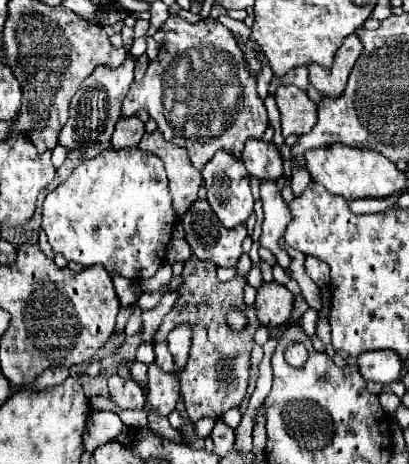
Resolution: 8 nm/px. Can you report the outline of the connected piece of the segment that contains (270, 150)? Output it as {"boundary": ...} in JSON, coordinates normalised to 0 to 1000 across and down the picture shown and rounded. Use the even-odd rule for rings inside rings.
{"boundary":[[[606,304],[592,347],[601,369],[636,390],[680,390],[689,381],[689,338],[670,308]]]}

